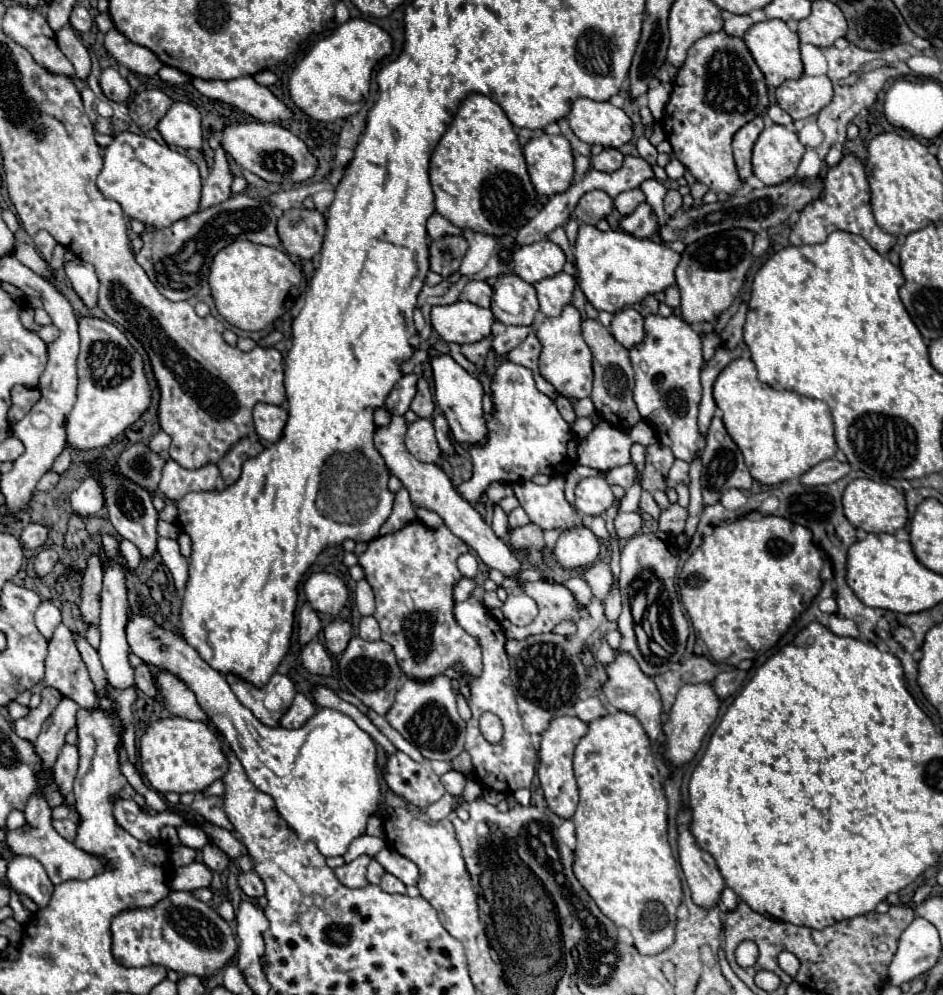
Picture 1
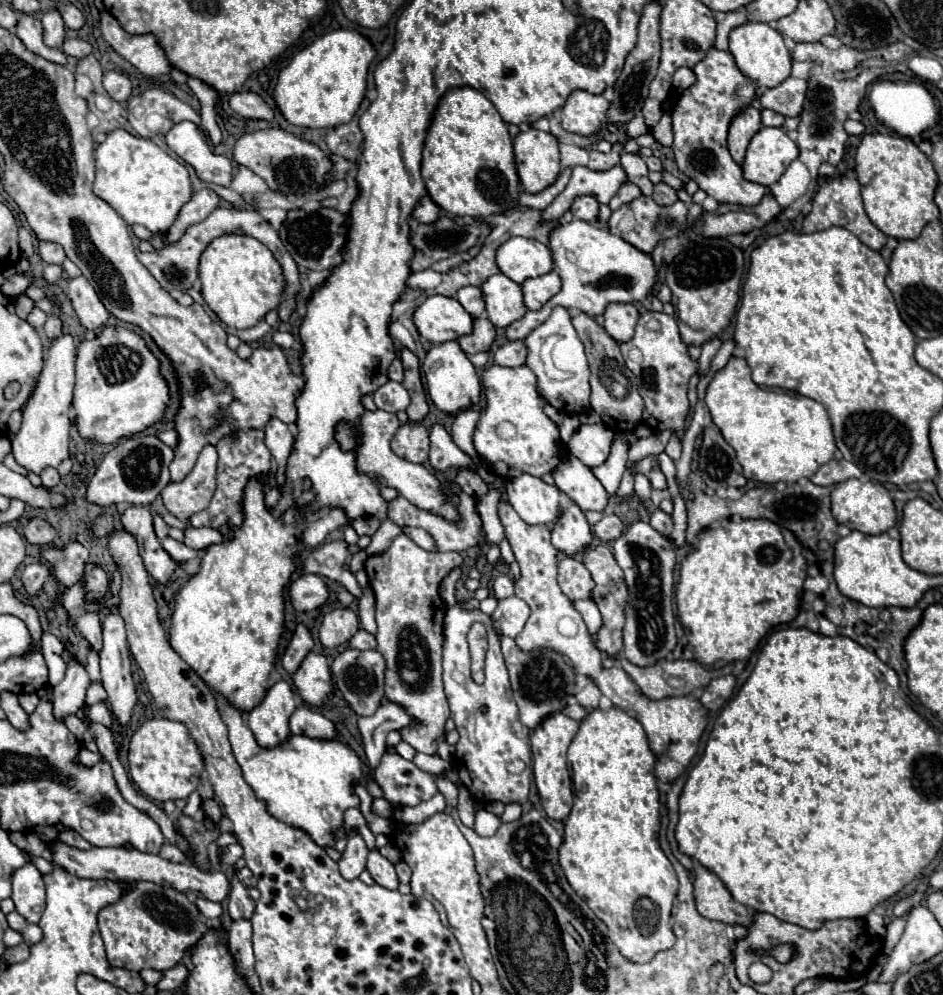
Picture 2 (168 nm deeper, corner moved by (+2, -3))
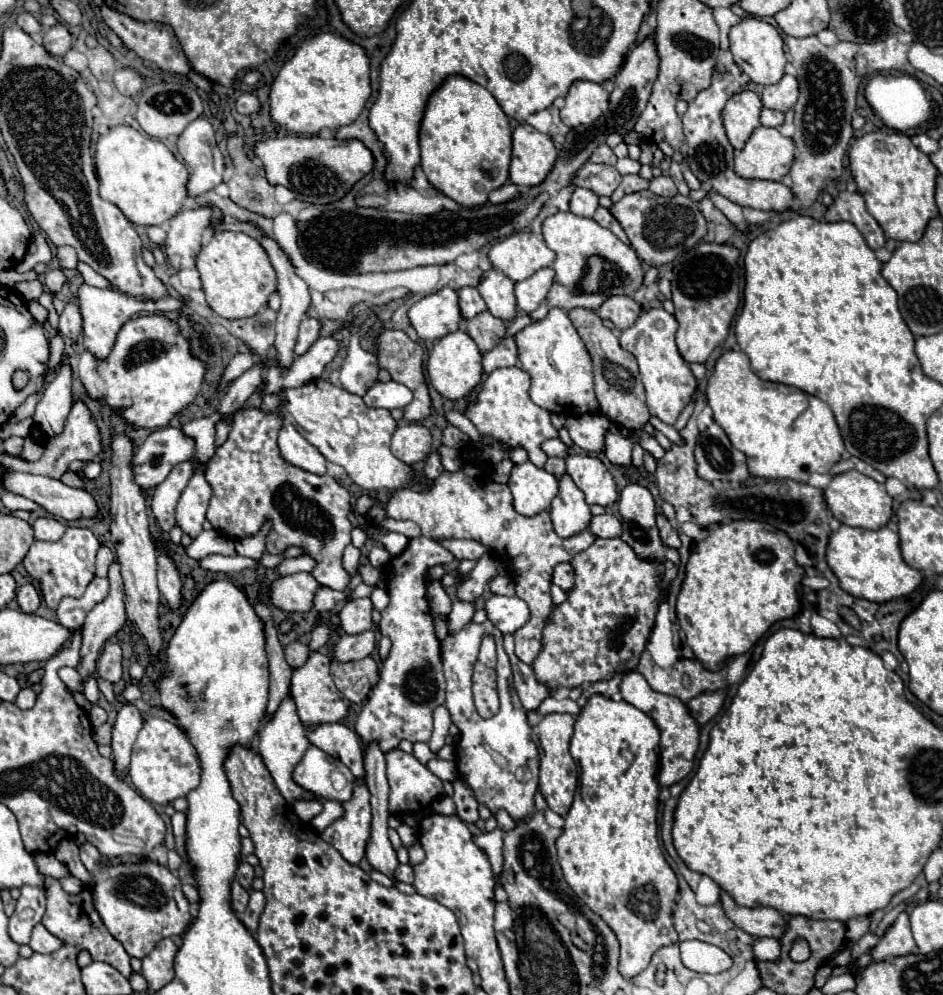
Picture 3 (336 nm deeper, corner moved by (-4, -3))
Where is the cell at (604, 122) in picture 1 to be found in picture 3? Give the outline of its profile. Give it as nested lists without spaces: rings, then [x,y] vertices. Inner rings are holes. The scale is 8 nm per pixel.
[[[574,82],[564,98],[566,104],[560,110],[560,118],[568,128],[592,124],[596,118],[600,118],[600,114],[608,110],[608,98],[610,94],[602,84]]]

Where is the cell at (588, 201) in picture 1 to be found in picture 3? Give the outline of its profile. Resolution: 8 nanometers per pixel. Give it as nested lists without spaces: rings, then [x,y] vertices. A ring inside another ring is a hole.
[[[586,188],[574,190],[572,200],[570,200],[570,212],[574,212],[576,216],[592,218],[596,208],[598,208],[598,196],[592,190],[586,190]]]

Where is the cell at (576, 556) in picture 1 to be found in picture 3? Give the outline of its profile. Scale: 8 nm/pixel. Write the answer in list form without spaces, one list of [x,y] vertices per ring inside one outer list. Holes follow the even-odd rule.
[[[564,476],[560,480],[560,492],[552,500],[550,518],[560,538],[572,538],[588,530],[588,522],[592,520],[590,506],[586,504],[584,494],[574,486],[570,476]]]

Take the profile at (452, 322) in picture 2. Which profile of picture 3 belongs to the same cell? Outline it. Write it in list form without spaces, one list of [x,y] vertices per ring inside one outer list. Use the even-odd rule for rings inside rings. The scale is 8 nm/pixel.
[[[442,288],[424,296],[408,310],[408,318],[422,340],[438,340],[444,334],[452,334],[462,322],[458,294],[452,288]]]

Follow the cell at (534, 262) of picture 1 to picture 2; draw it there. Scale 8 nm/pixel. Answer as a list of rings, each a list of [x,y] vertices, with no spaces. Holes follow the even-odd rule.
[[[514,236],[498,246],[496,264],[500,272],[516,284],[522,284],[526,278],[542,276],[554,266],[548,246],[522,236]]]

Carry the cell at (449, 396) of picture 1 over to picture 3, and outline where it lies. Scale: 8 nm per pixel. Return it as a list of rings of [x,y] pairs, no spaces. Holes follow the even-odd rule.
[[[458,330],[458,332],[452,332],[452,334],[440,338],[440,342],[430,352],[426,370],[428,370],[430,384],[442,396],[446,396],[448,400],[460,400],[460,398],[468,396],[482,380],[482,354],[480,354],[478,346],[474,344],[474,340],[466,332]]]

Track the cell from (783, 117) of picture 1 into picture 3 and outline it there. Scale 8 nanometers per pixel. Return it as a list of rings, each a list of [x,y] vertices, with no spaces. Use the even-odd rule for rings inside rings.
[[[764,108],[762,114],[760,114],[760,124],[762,124],[762,126],[772,126],[772,128],[776,128],[776,126],[780,126],[782,122],[784,122],[784,112],[780,112],[780,110]]]

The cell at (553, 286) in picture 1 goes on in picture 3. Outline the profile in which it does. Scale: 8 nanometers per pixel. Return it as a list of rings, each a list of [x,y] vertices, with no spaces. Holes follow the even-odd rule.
[[[542,268],[534,276],[522,280],[522,282],[516,282],[518,308],[522,308],[524,312],[534,312],[540,306],[540,302],[544,302],[552,284],[554,284],[552,268]]]

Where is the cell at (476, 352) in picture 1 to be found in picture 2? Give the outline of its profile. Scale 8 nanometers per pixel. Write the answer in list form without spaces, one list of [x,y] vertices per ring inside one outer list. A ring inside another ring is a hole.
[[[474,318],[474,330],[466,336],[458,338],[458,344],[466,354],[476,354],[476,352],[486,352],[490,350],[494,342],[496,330],[494,324],[488,318]]]

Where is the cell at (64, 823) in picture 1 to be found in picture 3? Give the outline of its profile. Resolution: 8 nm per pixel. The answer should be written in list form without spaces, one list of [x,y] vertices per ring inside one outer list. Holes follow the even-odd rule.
[[[84,842],[80,846],[80,860],[82,864],[88,868],[88,872],[98,868],[98,860],[100,860],[100,852],[96,850],[96,846],[92,846],[90,842]]]

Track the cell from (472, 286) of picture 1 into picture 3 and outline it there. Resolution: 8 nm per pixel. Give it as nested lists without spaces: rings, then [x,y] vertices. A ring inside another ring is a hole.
[[[462,288],[458,292],[458,298],[460,298],[460,310],[462,310],[462,316],[468,320],[468,318],[474,318],[476,314],[484,312],[486,310],[486,302],[482,300],[480,292],[476,288]]]

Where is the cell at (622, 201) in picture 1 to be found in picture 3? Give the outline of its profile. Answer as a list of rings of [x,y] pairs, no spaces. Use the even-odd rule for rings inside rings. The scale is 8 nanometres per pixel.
[[[622,176],[622,182],[620,186],[616,188],[616,192],[612,194],[612,202],[618,202],[620,198],[624,198],[626,194],[634,194],[634,192],[640,192],[640,190],[648,190],[648,182],[640,176]]]

